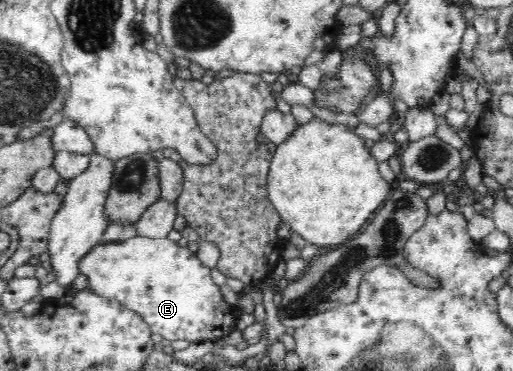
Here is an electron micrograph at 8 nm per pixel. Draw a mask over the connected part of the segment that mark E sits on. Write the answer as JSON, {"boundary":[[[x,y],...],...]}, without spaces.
{"boundary":[[[134,236],[125,240],[96,242],[75,263],[77,272],[88,283],[88,288],[101,296],[119,301],[124,307],[139,313],[150,326],[152,334],[160,334],[170,341],[187,340],[190,343],[202,340],[221,340],[233,329],[233,317],[238,309],[226,302],[220,289],[214,285],[211,268],[196,259],[186,247],[169,238]]]}

